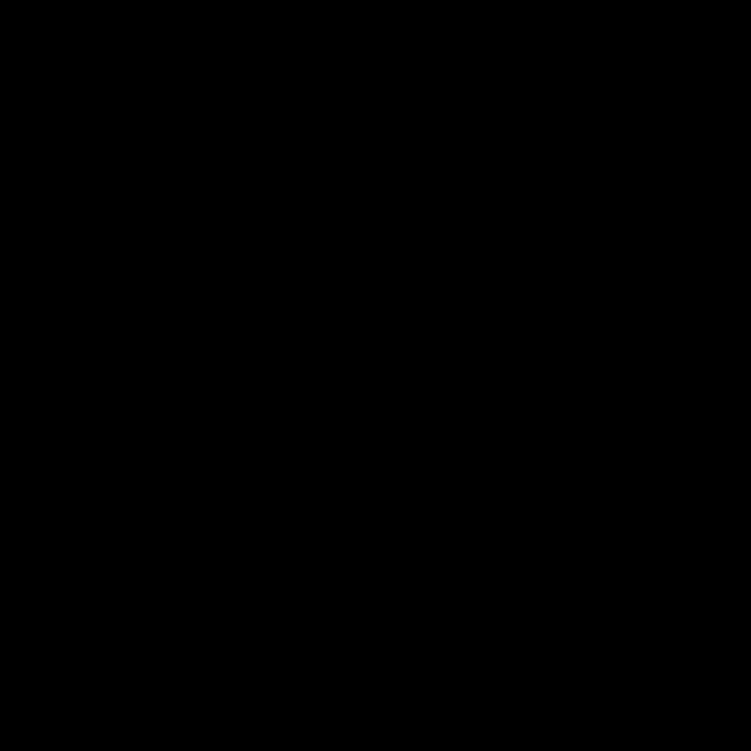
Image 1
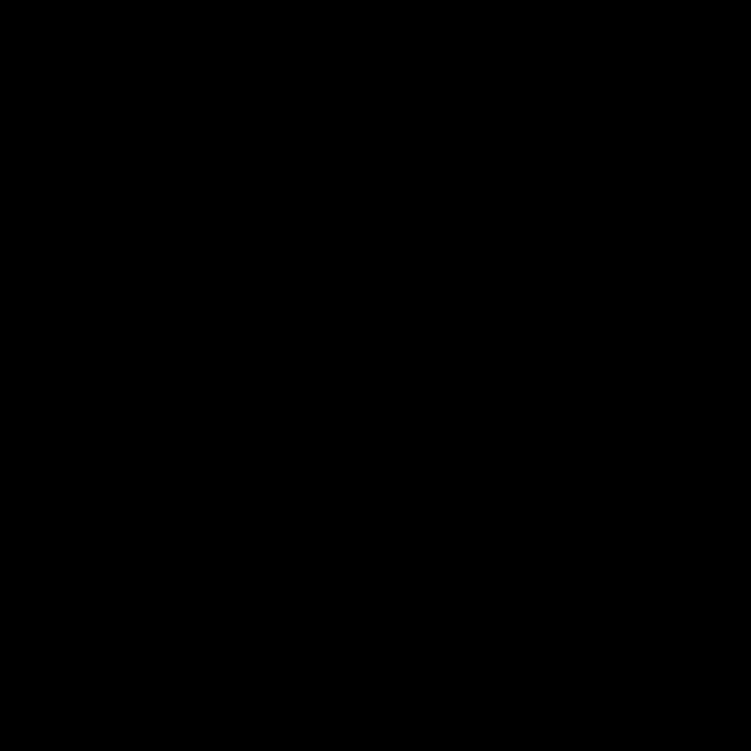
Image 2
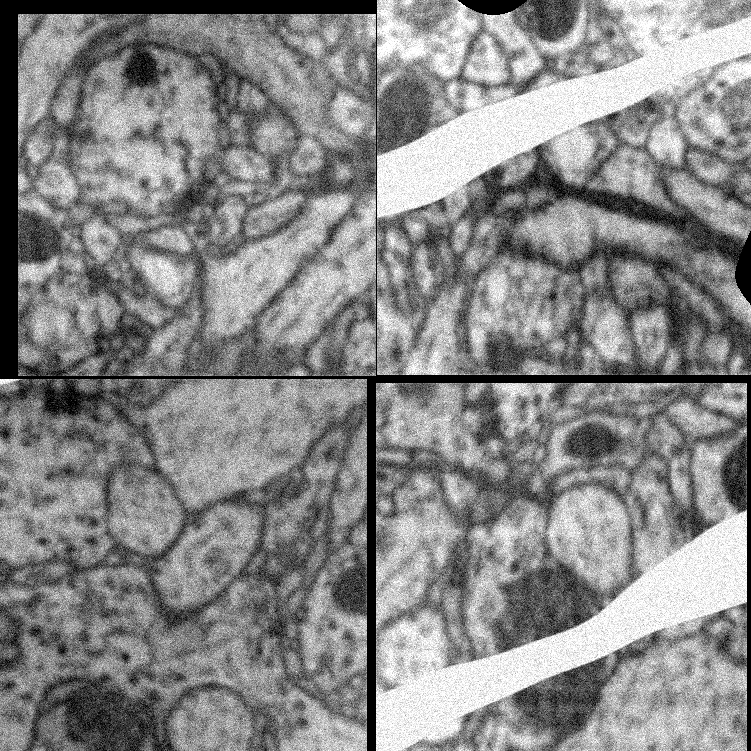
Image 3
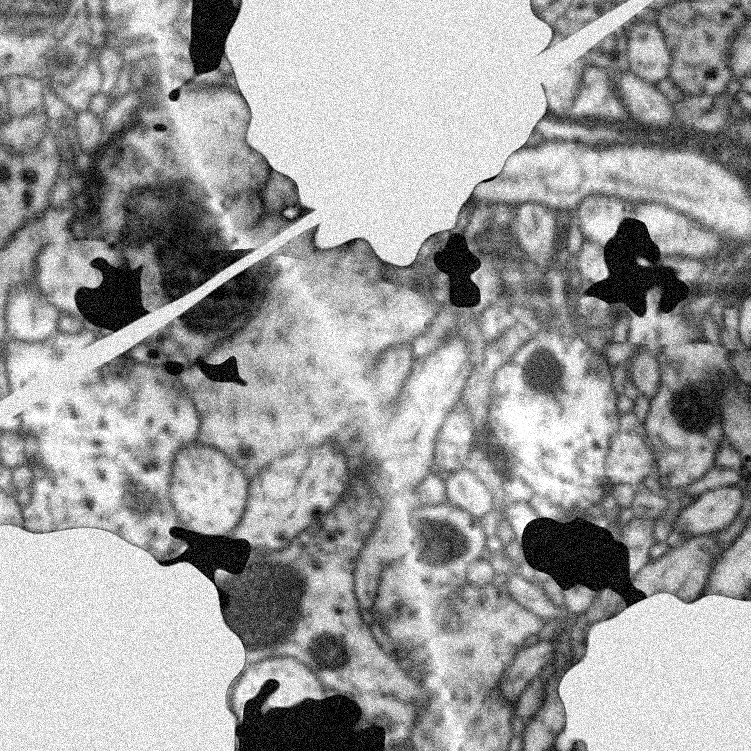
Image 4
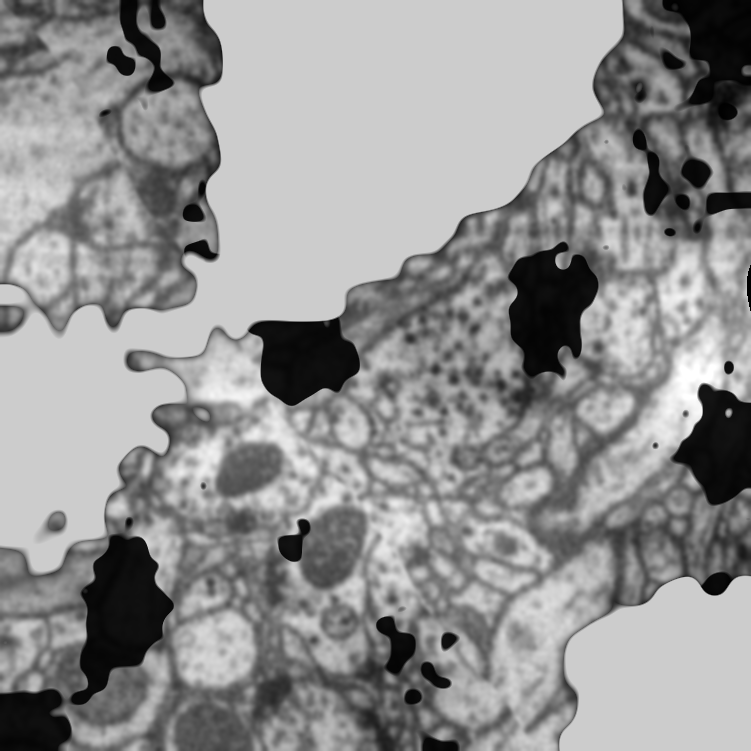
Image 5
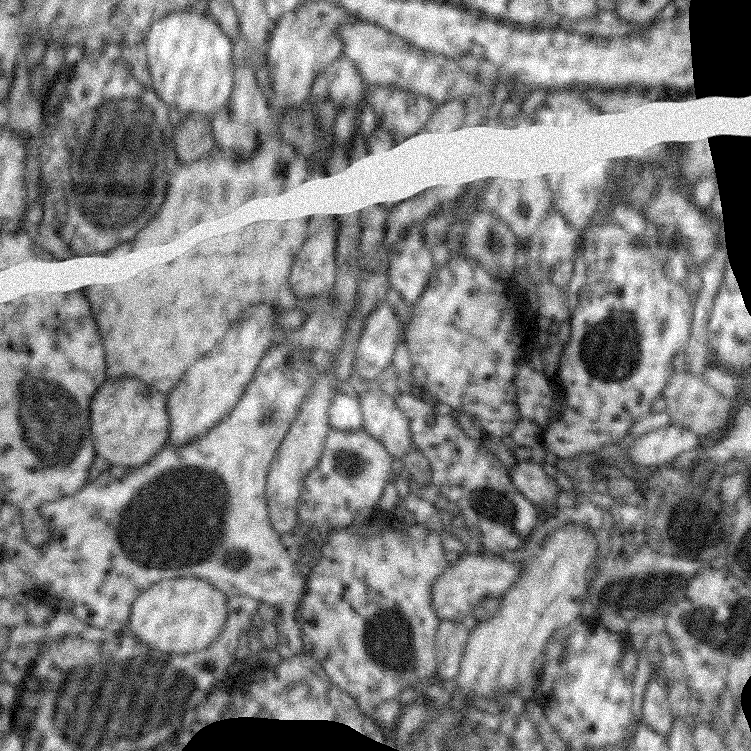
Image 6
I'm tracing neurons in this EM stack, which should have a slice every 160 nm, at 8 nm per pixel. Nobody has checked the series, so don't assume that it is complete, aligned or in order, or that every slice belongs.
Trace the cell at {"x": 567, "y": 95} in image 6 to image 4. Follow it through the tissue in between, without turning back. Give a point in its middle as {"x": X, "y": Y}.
{"x": 605, "y": 219}

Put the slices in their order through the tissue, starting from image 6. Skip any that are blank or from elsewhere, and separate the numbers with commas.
6, 4, 3, 5

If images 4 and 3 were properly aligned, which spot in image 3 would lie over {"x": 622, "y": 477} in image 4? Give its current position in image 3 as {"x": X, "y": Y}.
{"x": 215, "y": 182}

